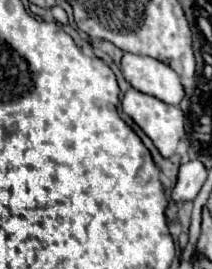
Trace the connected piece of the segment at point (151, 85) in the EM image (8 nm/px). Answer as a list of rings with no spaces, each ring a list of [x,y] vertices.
[[[123,52],[121,72],[135,90],[155,96],[167,104],[179,104],[185,94],[181,78],[167,64],[155,58]]]

